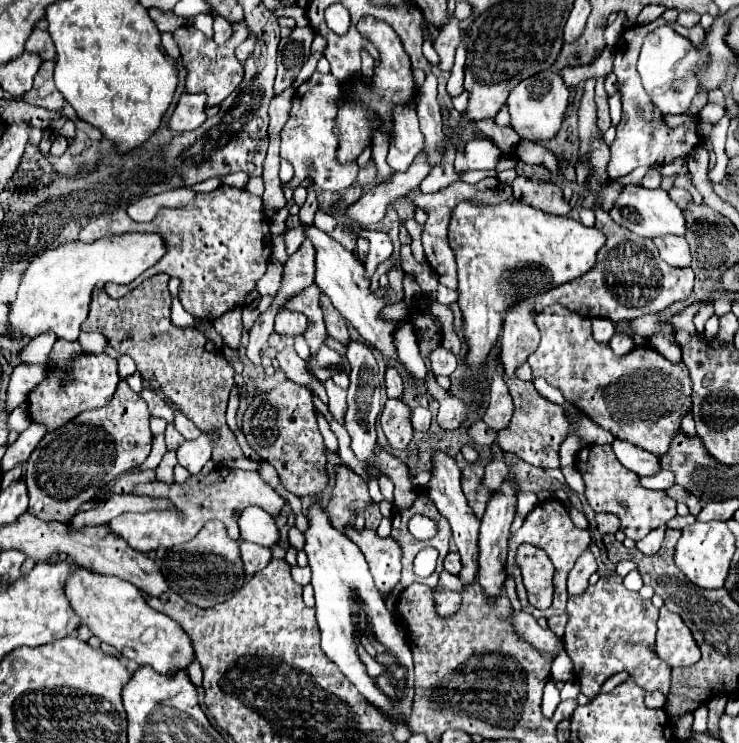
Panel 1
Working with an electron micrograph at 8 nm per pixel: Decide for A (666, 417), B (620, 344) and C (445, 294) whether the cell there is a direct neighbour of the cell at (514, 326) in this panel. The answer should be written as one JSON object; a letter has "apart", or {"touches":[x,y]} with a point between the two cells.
{"A":{"touches":[539,340]},"B":"apart","C":"apart"}

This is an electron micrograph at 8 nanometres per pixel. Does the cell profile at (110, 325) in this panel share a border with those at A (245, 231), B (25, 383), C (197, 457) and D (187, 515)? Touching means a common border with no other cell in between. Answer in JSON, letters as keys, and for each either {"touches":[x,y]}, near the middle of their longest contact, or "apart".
{"A":{"touches":[110,295]},"B":"apart","C":{"touches":[212,447]},"D":{"touches":[236,467]}}

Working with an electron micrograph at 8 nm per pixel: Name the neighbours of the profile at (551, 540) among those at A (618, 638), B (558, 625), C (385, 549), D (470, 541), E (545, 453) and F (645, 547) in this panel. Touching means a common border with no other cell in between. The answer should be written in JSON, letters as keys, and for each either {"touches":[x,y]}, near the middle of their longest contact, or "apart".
{"A":{"touches":[566,602]},"B":{"touches":[556,615]},"C":"apart","D":"apart","E":"apart","F":"apart"}

